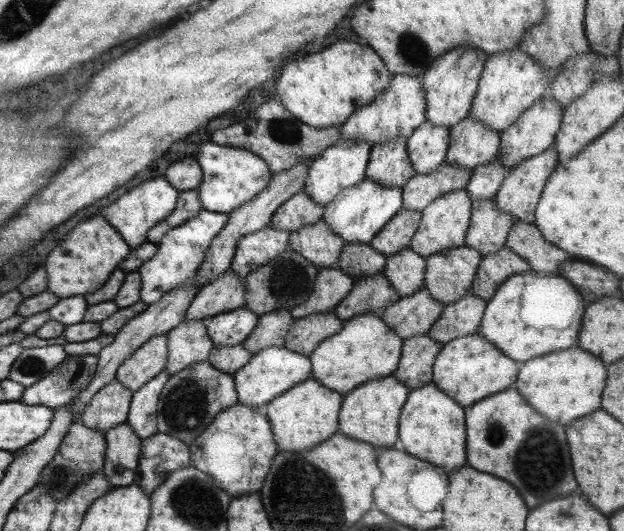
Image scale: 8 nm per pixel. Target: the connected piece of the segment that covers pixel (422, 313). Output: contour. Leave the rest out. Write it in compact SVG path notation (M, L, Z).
M421 287L409 296L398 298L378 314L387 328L404 340L428 333L444 306Z

